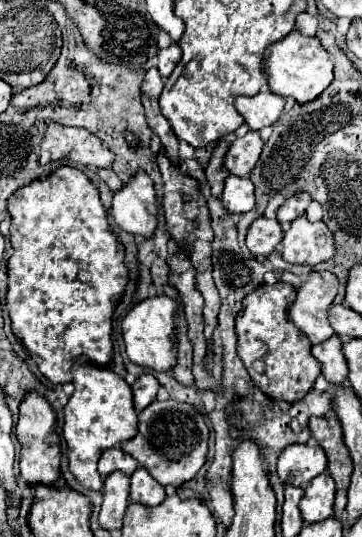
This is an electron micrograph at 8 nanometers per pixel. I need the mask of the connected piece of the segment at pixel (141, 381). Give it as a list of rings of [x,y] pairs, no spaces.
[[[141,374],[131,388],[133,388],[133,396],[135,396],[135,410],[141,412],[145,406],[149,406],[155,400],[159,382],[153,374]]]

